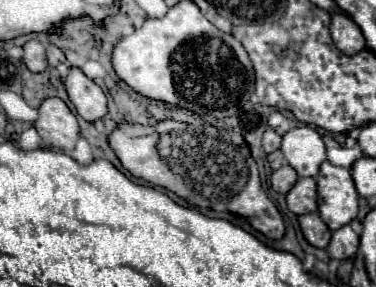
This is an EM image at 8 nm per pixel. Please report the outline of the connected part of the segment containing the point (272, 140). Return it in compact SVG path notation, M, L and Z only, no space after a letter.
M268 128L268 130L264 132L264 140L262 140L262 144L264 144L264 152L266 152L266 154L278 150L278 148L280 148L280 142L282 142L282 138L280 138L274 130Z

